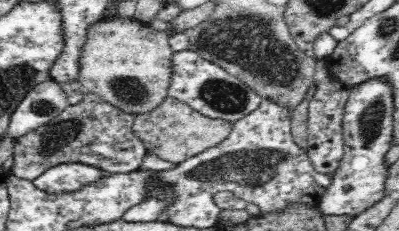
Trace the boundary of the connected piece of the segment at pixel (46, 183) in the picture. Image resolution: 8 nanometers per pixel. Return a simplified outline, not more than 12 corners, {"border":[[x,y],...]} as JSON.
{"border":[[61,163],[32,180],[51,194],[92,185],[107,175],[88,164]]}

